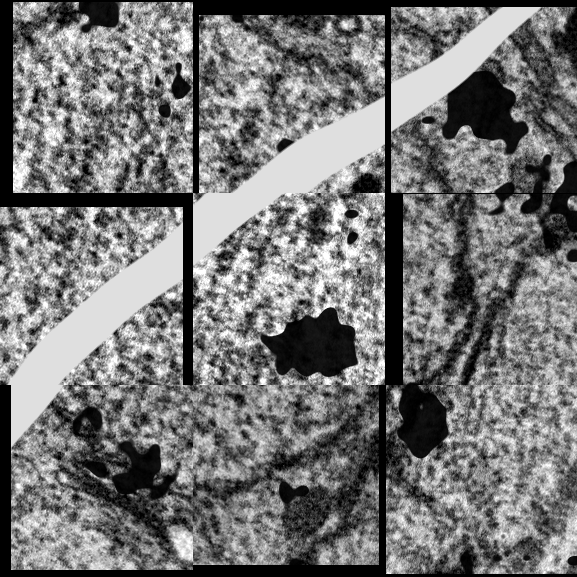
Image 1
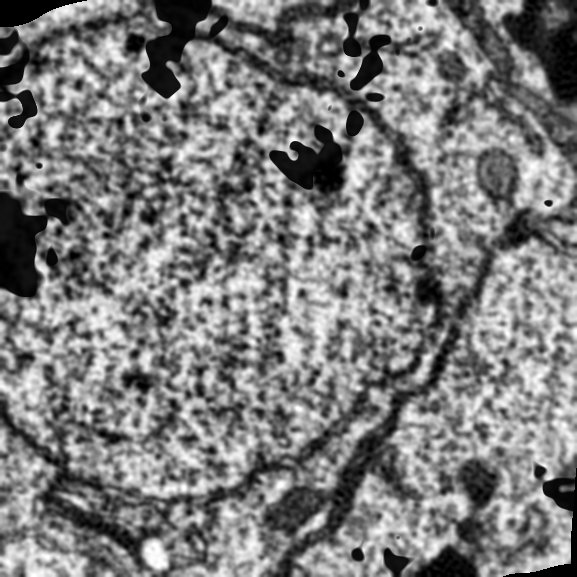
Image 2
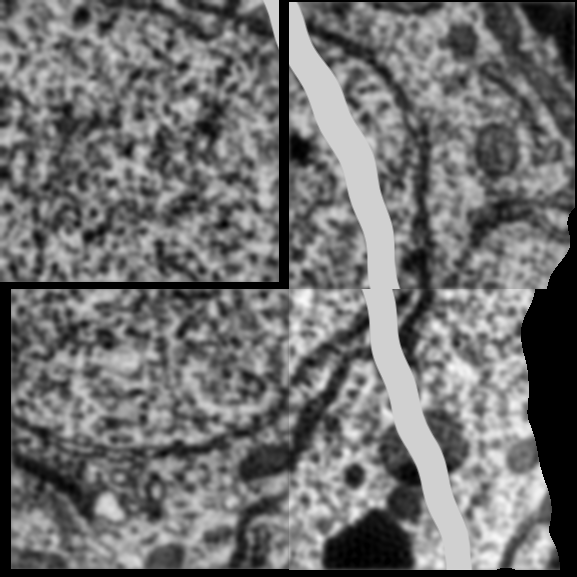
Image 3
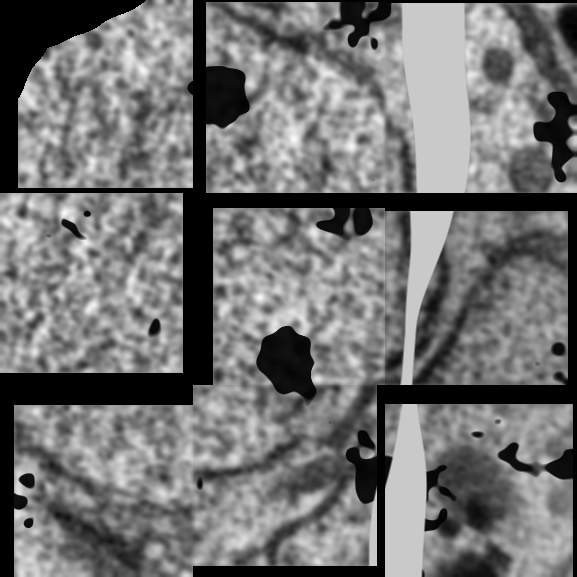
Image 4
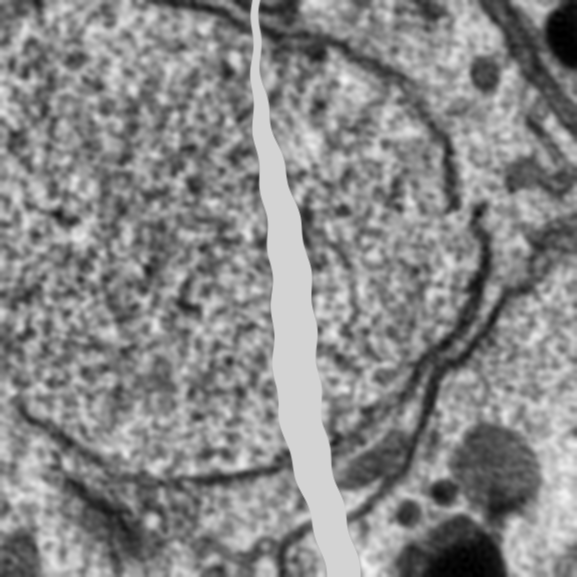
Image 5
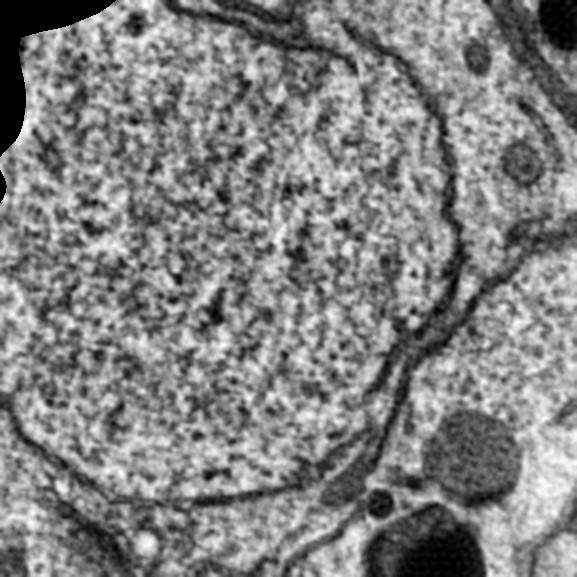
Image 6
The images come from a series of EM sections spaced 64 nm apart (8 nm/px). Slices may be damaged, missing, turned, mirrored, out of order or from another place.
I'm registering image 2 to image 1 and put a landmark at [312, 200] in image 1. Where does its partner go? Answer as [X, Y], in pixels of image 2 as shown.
[281, 204]

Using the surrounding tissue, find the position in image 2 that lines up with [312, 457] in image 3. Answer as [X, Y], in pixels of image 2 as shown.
[377, 492]

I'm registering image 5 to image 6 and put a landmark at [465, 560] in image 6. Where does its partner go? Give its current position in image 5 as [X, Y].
[489, 570]

